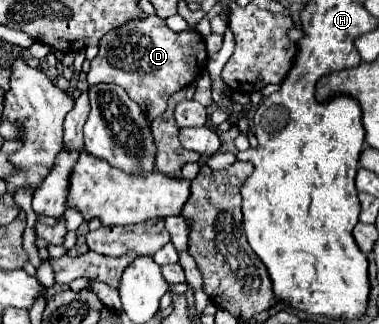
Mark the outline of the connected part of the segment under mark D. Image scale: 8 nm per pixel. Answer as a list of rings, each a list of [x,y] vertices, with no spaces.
[[[147,16],[145,20],[127,22],[127,26],[119,26],[101,38],[99,54],[91,60],[87,82],[91,86],[99,82],[123,86],[129,98],[141,106],[143,114],[155,120],[165,112],[167,100],[175,92],[193,84],[205,72],[205,62],[205,40],[195,30],[173,32],[163,18]]]

